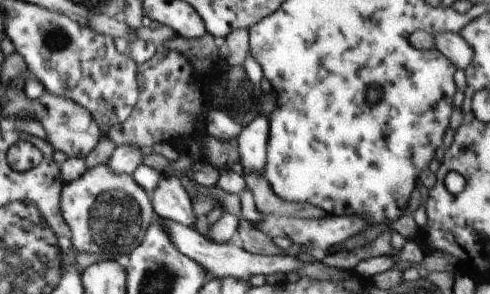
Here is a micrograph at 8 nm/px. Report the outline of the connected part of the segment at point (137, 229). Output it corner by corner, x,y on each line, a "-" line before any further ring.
106,163
86,169
78,178
64,184
59,203
62,216
72,231
71,243
88,254
131,253
156,220
146,190
134,182
132,175
116,174

